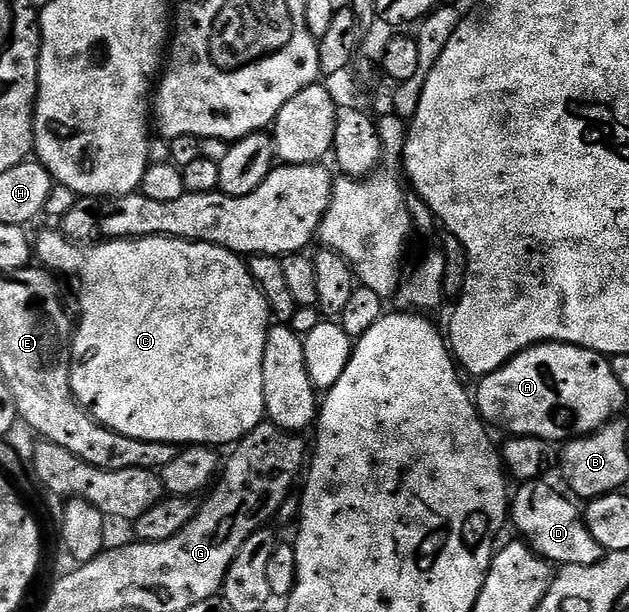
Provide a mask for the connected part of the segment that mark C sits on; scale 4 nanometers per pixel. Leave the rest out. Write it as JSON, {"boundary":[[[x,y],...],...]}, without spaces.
{"boundary":[[[56,230],[35,237],[34,256],[41,265],[47,266],[53,273],[65,272],[80,283],[80,320],[78,316],[78,323],[75,325],[74,335],[70,341],[72,350],[70,386],[76,401],[105,428],[126,438],[146,442],[162,442],[177,446],[194,444],[232,446],[243,440],[246,434],[250,434],[250,430],[265,423],[262,354],[266,350],[270,313],[266,298],[248,272],[247,263],[237,253],[219,248],[216,244],[203,244],[197,240],[179,240],[173,236],[137,236],[135,240],[77,242],[69,240],[63,231]]]}

